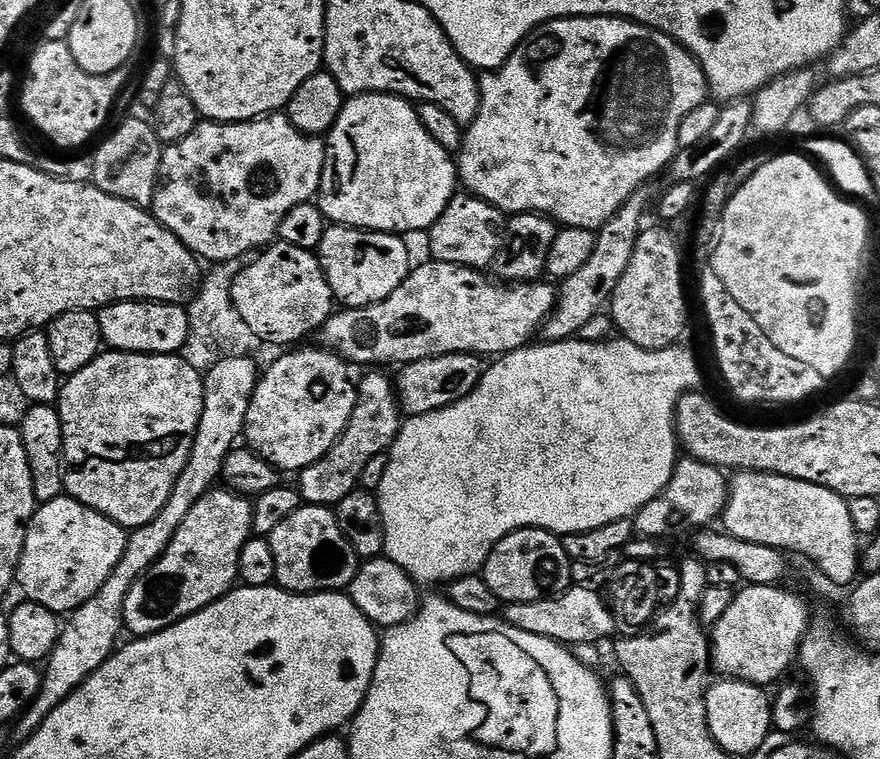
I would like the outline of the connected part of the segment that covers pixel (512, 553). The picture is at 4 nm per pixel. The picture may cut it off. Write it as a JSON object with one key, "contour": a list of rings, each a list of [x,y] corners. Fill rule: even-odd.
{"contour":[[[520,528],[494,546],[486,558],[482,575],[486,586],[490,586],[505,605],[540,604],[551,592],[567,592],[574,580],[572,571],[574,565],[566,554],[561,537],[541,528]]]}

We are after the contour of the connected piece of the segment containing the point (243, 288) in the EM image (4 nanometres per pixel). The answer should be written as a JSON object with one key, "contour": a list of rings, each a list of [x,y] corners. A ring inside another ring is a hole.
{"contour":[[[276,242],[265,247],[256,258],[253,264],[245,263],[238,278],[232,281],[232,301],[238,314],[242,314],[242,322],[246,322],[246,326],[250,326],[268,346],[296,346],[311,332],[312,335],[319,333],[334,311],[334,297],[324,277],[319,255]]]}

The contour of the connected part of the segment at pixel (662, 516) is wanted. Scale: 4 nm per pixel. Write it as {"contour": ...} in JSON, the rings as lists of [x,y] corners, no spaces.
{"contour":[[[681,459],[664,492],[658,494],[658,498],[654,498],[641,512],[636,513],[635,531],[644,538],[661,538],[660,536],[676,536],[679,532],[691,533],[693,530],[707,529],[711,525],[708,523],[715,516],[717,519],[728,505],[729,491],[729,477],[721,469],[701,460]]]}

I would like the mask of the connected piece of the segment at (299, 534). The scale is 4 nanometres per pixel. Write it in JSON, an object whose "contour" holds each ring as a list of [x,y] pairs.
{"contour":[[[318,504],[301,506],[282,526],[274,526],[272,535],[275,583],[288,592],[311,594],[347,589],[358,567],[356,551],[342,534],[336,513],[331,507]]]}

